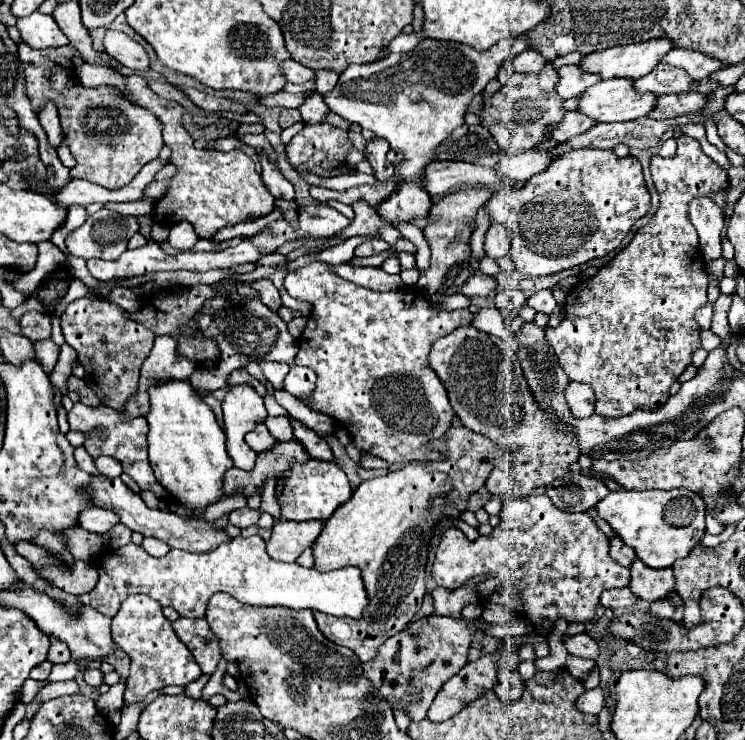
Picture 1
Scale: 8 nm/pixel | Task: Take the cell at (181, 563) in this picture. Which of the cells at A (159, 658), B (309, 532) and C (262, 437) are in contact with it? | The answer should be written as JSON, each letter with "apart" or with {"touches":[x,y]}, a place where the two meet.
{"A":{"touches":[137,593]},"B":{"touches":[275,558]},"C":"apart"}

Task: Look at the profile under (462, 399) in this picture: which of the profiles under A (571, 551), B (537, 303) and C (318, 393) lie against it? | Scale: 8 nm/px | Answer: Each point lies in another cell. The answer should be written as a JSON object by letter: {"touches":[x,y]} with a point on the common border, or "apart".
{"A":{"touches":[523,496]},"B":"apart","C":{"touches":[436,373]}}

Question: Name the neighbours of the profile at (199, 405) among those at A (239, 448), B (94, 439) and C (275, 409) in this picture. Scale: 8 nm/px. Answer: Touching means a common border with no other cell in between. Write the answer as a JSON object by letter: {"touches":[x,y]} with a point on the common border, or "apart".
{"A":{"touches":[226,449]},"B":{"touches":[150,463]},"C":"apart"}

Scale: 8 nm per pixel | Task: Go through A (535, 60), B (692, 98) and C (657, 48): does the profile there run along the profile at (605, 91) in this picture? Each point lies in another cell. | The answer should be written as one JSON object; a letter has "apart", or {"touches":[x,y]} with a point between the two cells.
{"A":"apart","B":{"touches":[654,107]},"C":{"touches":[619,77]}}

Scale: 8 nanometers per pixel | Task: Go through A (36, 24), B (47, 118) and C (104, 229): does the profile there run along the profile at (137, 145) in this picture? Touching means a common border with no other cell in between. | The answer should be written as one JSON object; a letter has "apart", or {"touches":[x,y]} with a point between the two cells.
{"A":{"touches":[42,48]},"B":{"touches":[57,111]},"C":"apart"}

